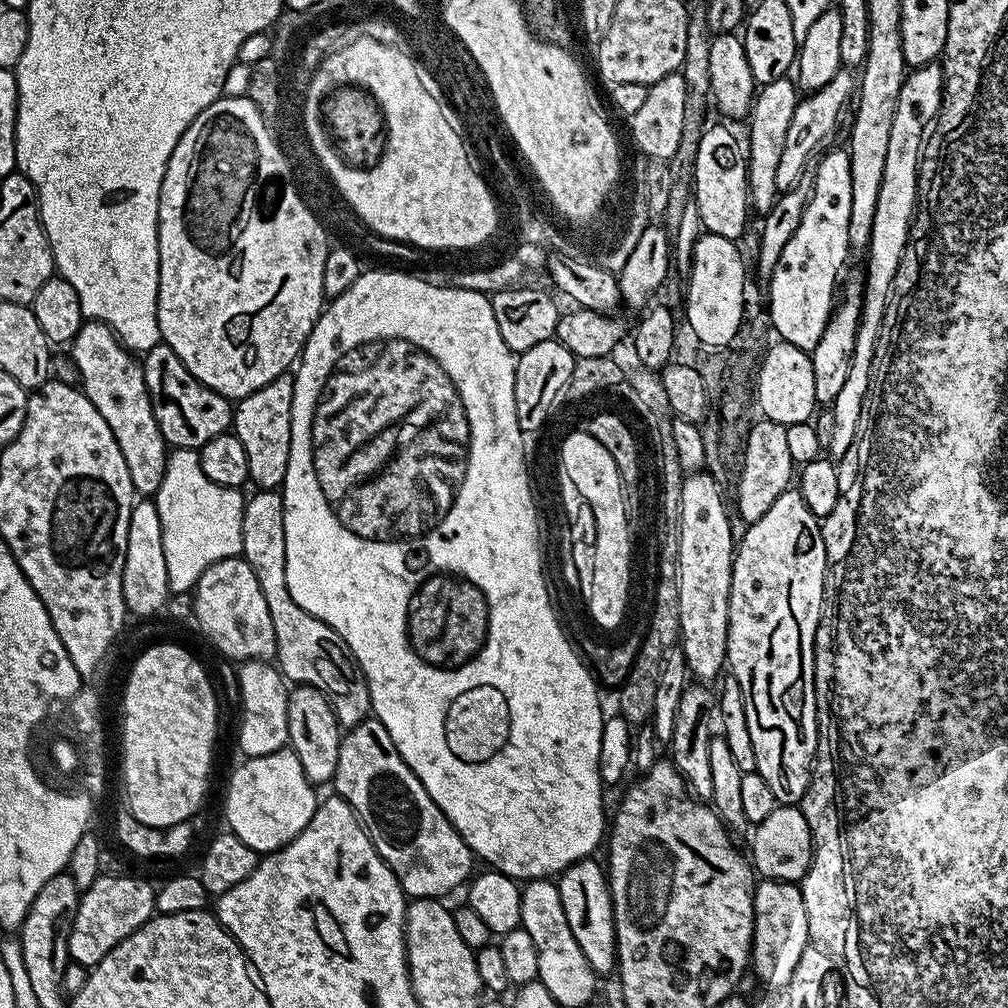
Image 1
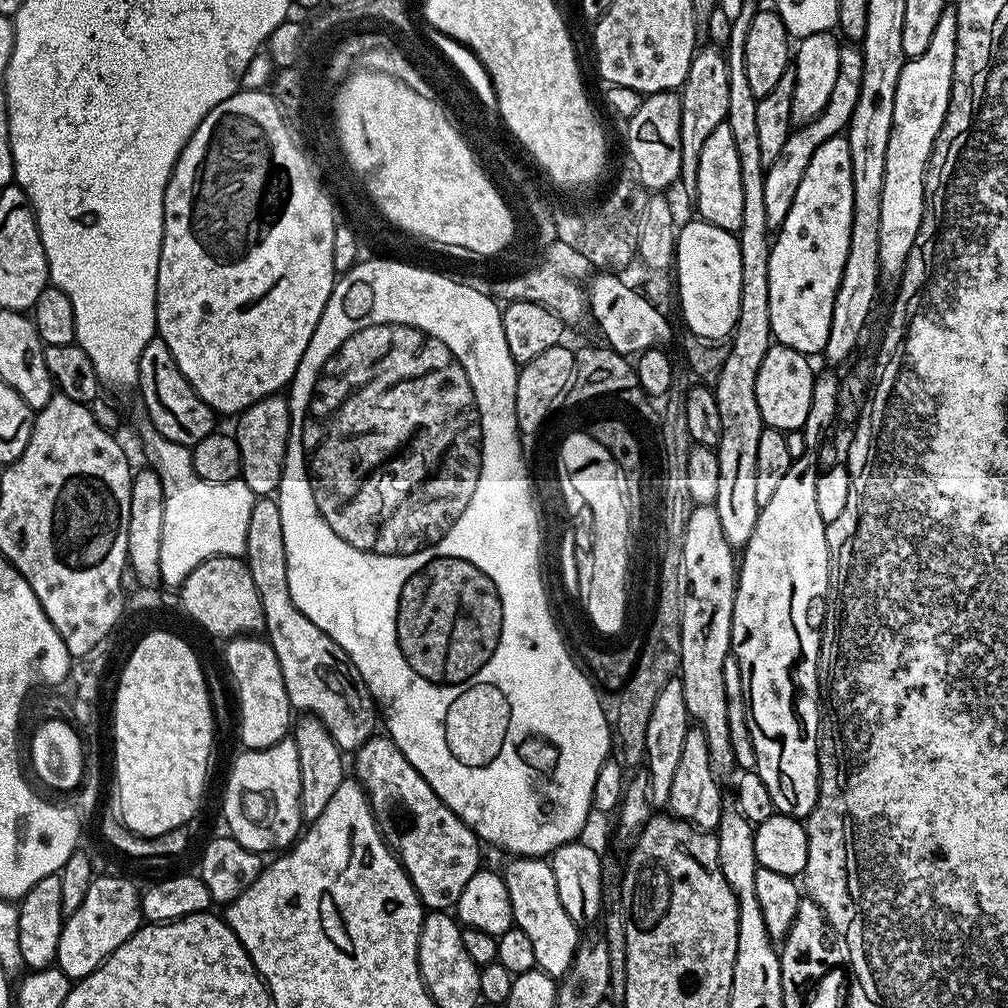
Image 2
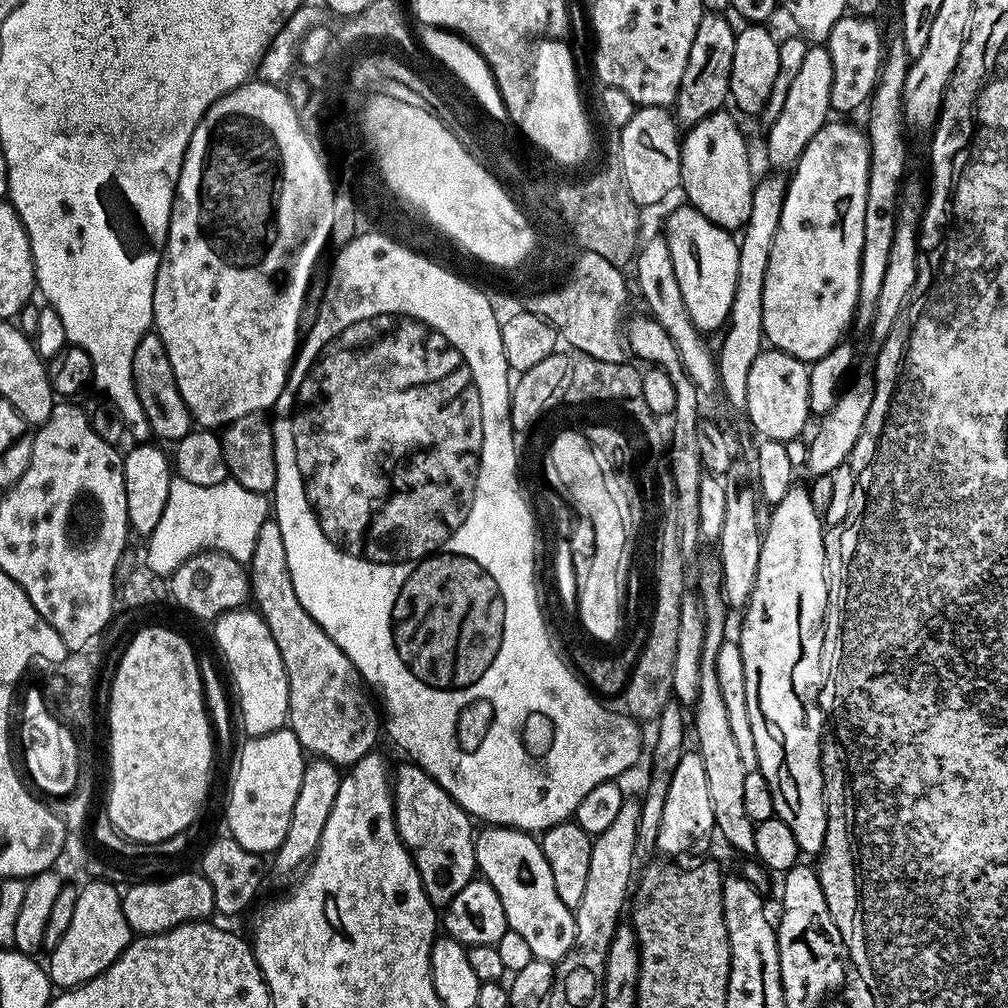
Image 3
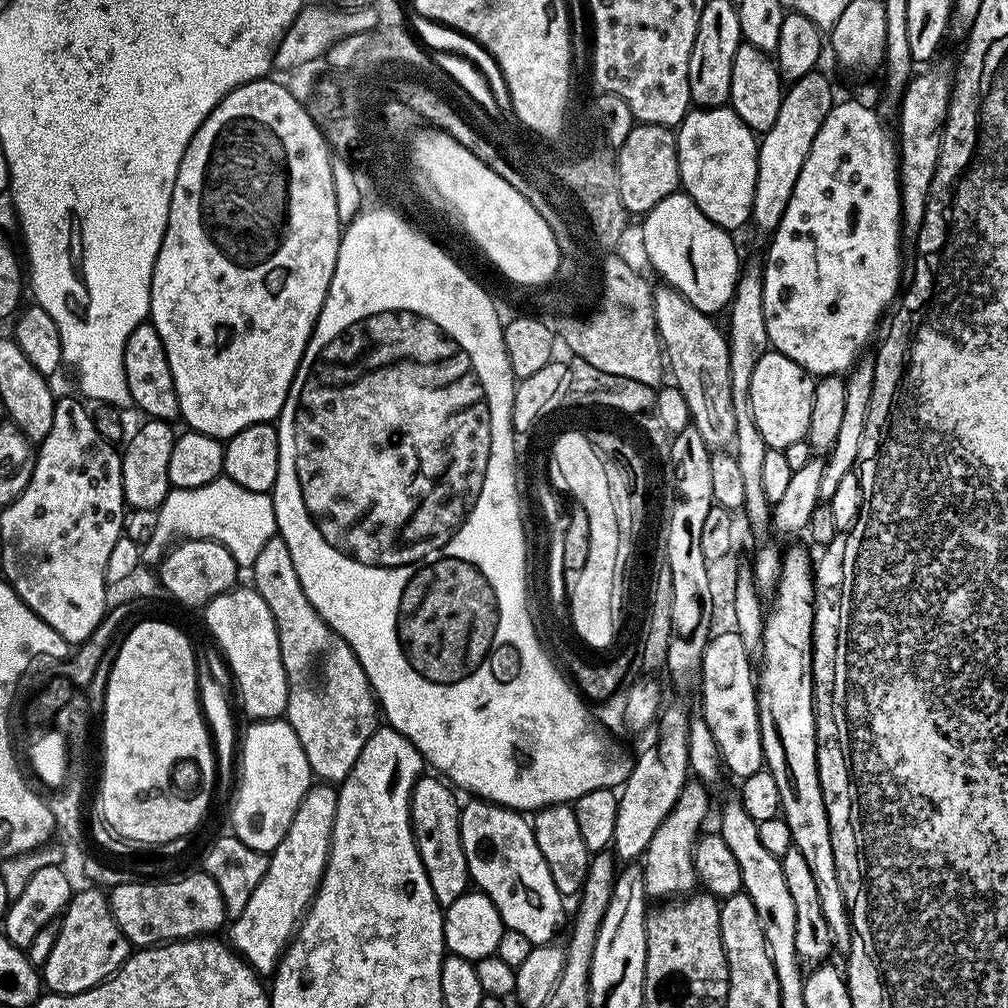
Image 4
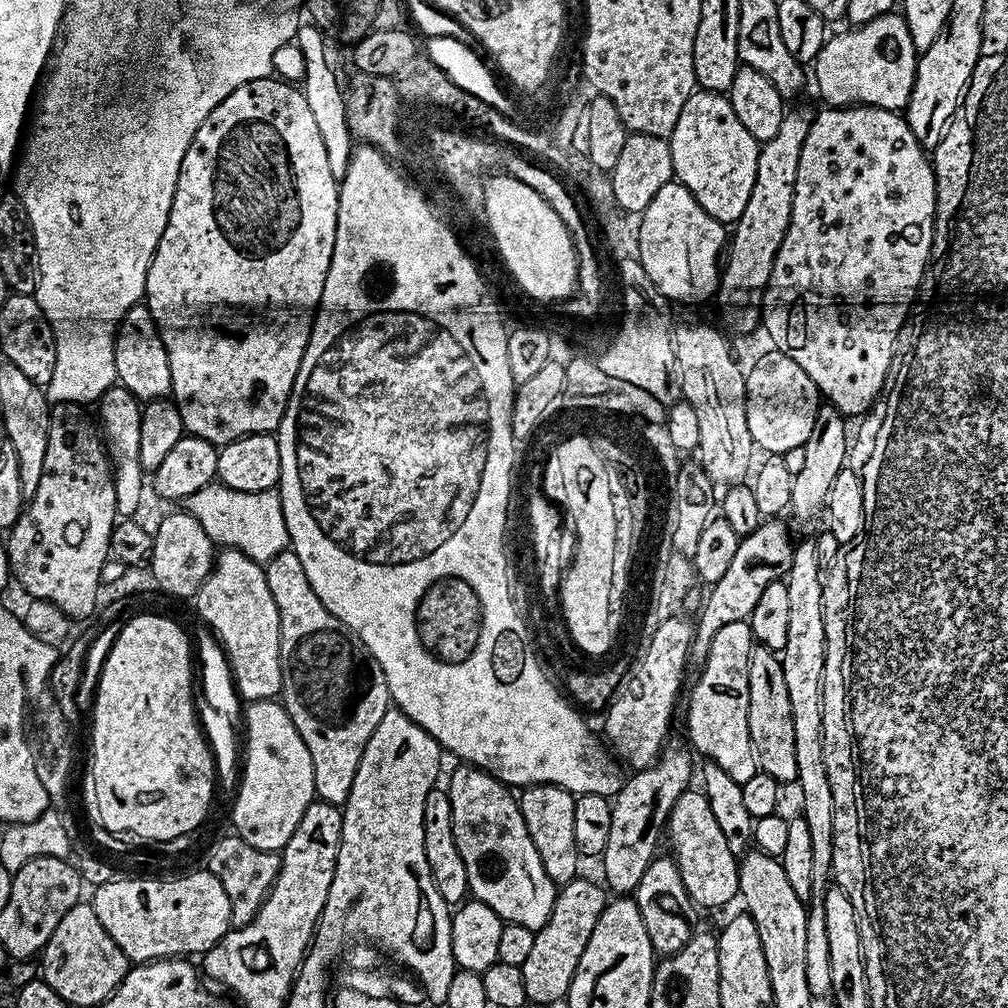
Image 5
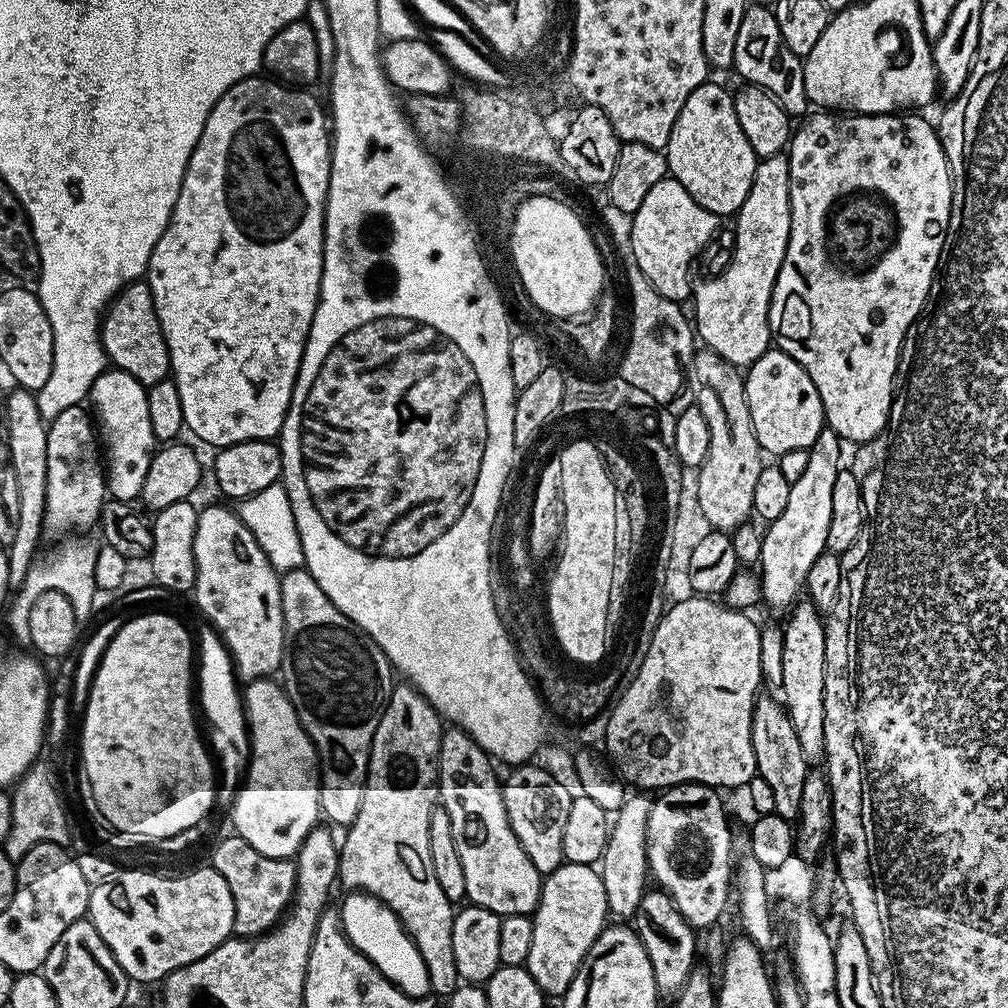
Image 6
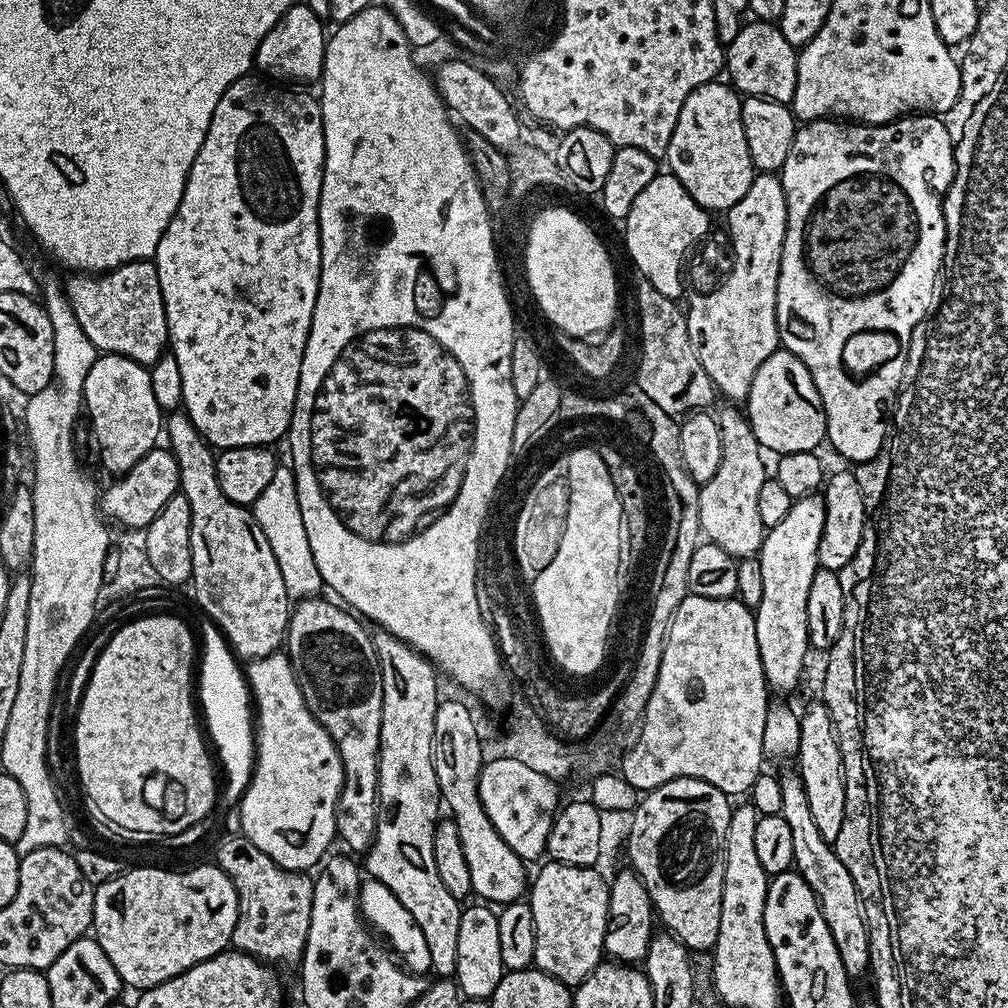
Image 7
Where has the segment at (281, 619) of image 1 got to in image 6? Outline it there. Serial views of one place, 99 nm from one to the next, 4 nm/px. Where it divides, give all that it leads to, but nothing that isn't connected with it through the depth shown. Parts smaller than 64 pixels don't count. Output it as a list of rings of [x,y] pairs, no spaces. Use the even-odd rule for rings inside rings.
[[[295,568],[283,573],[280,576],[280,593],[284,653],[280,659],[278,676],[288,701],[296,708],[298,718],[316,748],[316,758],[320,765],[321,817],[329,825],[347,826],[354,822],[354,818],[358,818],[358,809],[362,807],[374,730],[378,730],[378,722],[394,687],[394,669],[372,637],[367,636],[350,618],[346,618],[346,614],[342,614],[342,610],[338,610],[330,598],[326,598],[322,586],[314,582],[307,568]]]

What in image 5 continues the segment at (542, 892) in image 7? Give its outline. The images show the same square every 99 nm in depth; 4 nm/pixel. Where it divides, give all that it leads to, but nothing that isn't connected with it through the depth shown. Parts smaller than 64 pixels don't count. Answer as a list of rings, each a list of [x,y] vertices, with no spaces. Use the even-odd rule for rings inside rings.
[[[577,878],[557,891],[550,918],[546,926],[536,933],[534,946],[520,968],[522,982],[526,986],[526,1001],[533,1000],[541,1006],[548,1006],[555,1000],[563,1001],[567,997],[568,987],[582,958],[582,950],[586,950],[586,942],[590,942],[590,934],[594,934],[594,926],[606,903],[605,889],[597,884]]]

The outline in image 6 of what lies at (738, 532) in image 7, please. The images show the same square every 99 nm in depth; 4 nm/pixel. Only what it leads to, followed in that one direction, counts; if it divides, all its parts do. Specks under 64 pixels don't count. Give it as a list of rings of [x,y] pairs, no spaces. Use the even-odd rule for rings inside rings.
[[[700,350],[692,357],[690,386],[696,395],[695,407],[702,410],[702,415],[706,417],[706,426],[710,426],[710,450],[706,454],[706,462],[699,469],[697,500],[710,528],[726,533],[739,528],[753,515],[754,485],[758,483],[758,474],[766,466],[765,461],[760,461],[762,449],[754,434],[754,422],[750,418],[750,406],[744,393],[744,376],[736,372],[739,372],[737,365],[726,362],[713,352]]]

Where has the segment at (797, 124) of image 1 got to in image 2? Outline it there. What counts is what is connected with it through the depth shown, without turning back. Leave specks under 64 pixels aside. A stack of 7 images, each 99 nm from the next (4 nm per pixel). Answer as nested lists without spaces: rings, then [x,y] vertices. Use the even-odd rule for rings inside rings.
[[[844,46],[841,47],[838,58],[838,78],[834,81],[834,91],[830,94],[830,102],[826,102],[824,112],[814,117],[809,124],[793,127],[786,138],[786,146],[782,146],[782,154],[778,154],[778,158],[774,158],[774,162],[765,167],[763,201],[766,204],[769,229],[779,229],[790,206],[794,206],[798,182],[802,182],[802,174],[806,174],[806,166],[810,166],[814,150],[818,150],[818,146],[822,146],[822,142],[826,142],[831,136],[839,136],[847,129],[854,114],[854,106],[858,106],[858,94],[862,94],[862,51],[856,46]]]

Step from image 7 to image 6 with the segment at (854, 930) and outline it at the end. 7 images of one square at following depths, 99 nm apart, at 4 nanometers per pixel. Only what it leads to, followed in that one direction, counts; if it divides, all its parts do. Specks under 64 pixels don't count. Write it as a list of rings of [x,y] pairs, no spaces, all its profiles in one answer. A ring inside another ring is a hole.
[[[761,694],[752,711],[752,745],[756,759],[756,775],[766,778],[774,794],[774,813],[789,822],[795,821],[802,806],[802,790],[810,774],[810,761],[802,752],[798,733],[788,710],[777,697]]]

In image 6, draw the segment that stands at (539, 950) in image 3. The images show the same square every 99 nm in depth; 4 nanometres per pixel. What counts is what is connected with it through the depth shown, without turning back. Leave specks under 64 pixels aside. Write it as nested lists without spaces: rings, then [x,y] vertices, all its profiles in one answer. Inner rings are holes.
[[[455,726],[443,729],[440,737],[440,758],[438,761],[438,800],[450,814],[450,826],[454,830],[454,846],[458,846],[458,859],[462,861],[462,870],[466,874],[466,897],[475,907],[490,910],[498,917],[526,916],[535,913],[540,901],[542,877],[534,870],[534,862],[526,858],[522,842],[510,826],[510,818],[504,805],[504,790],[501,777],[496,777],[492,769],[493,757],[474,742],[469,732]]]

